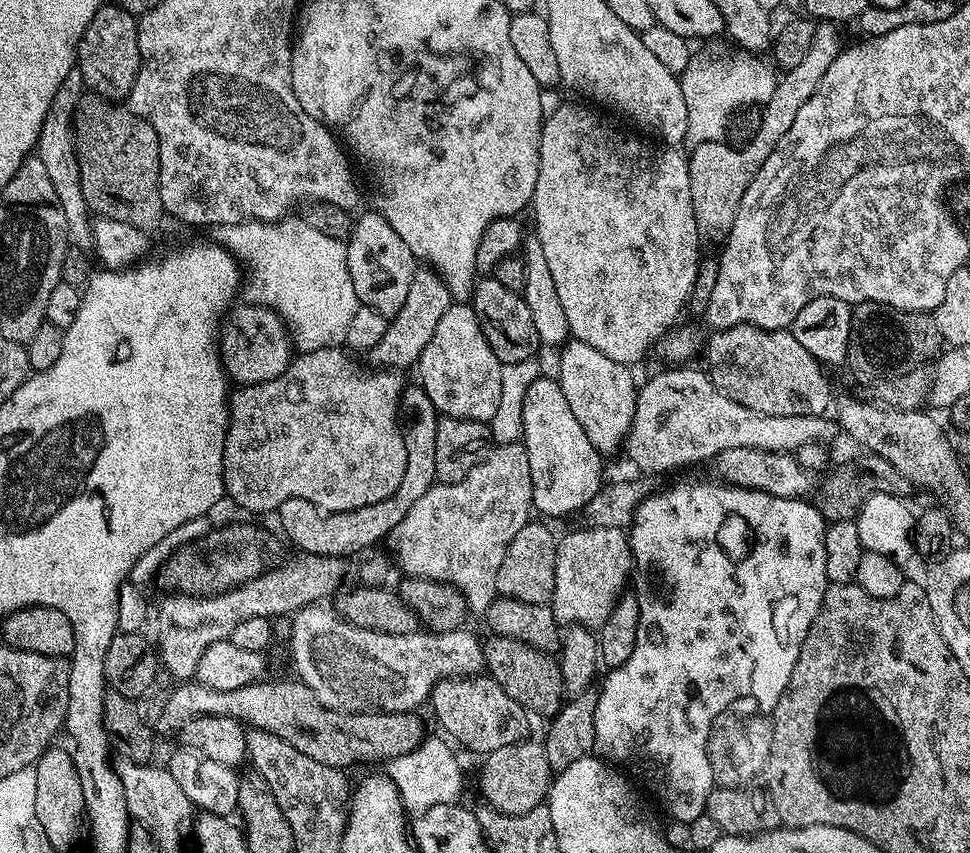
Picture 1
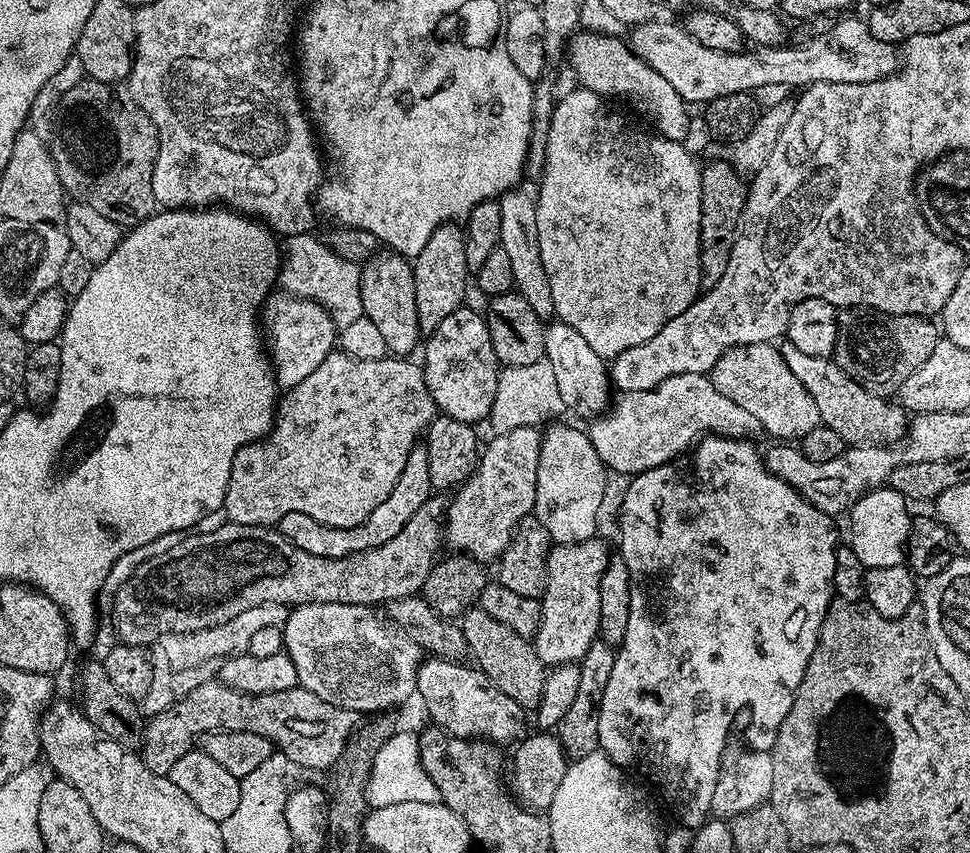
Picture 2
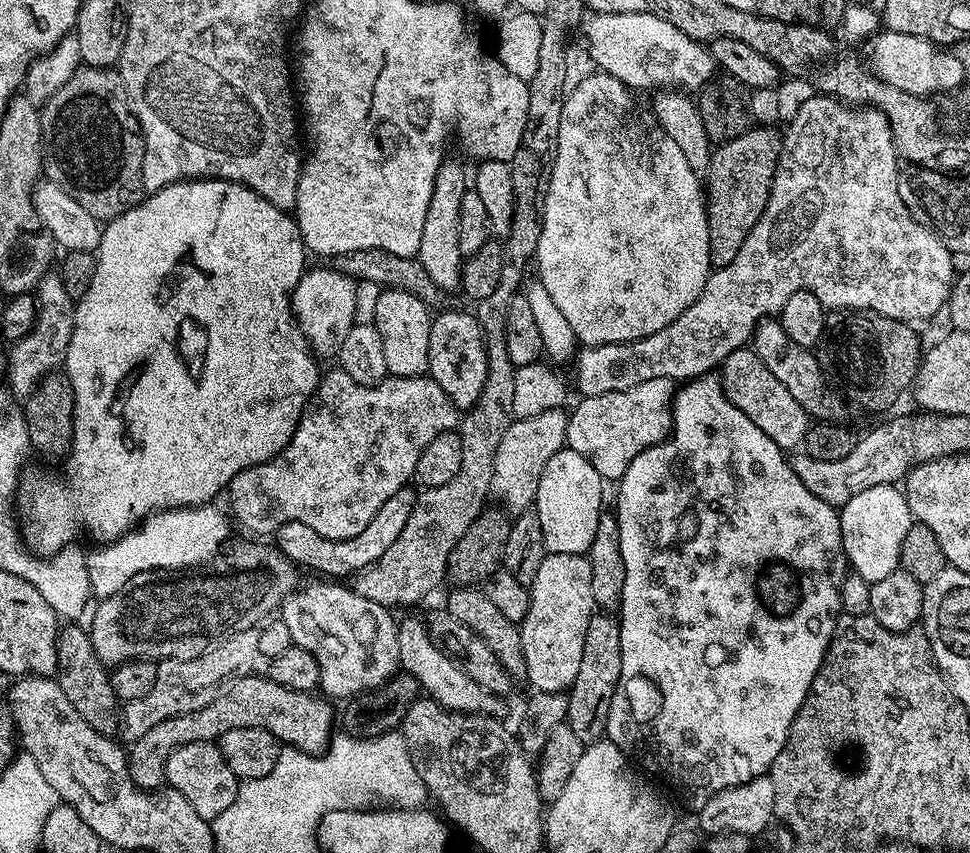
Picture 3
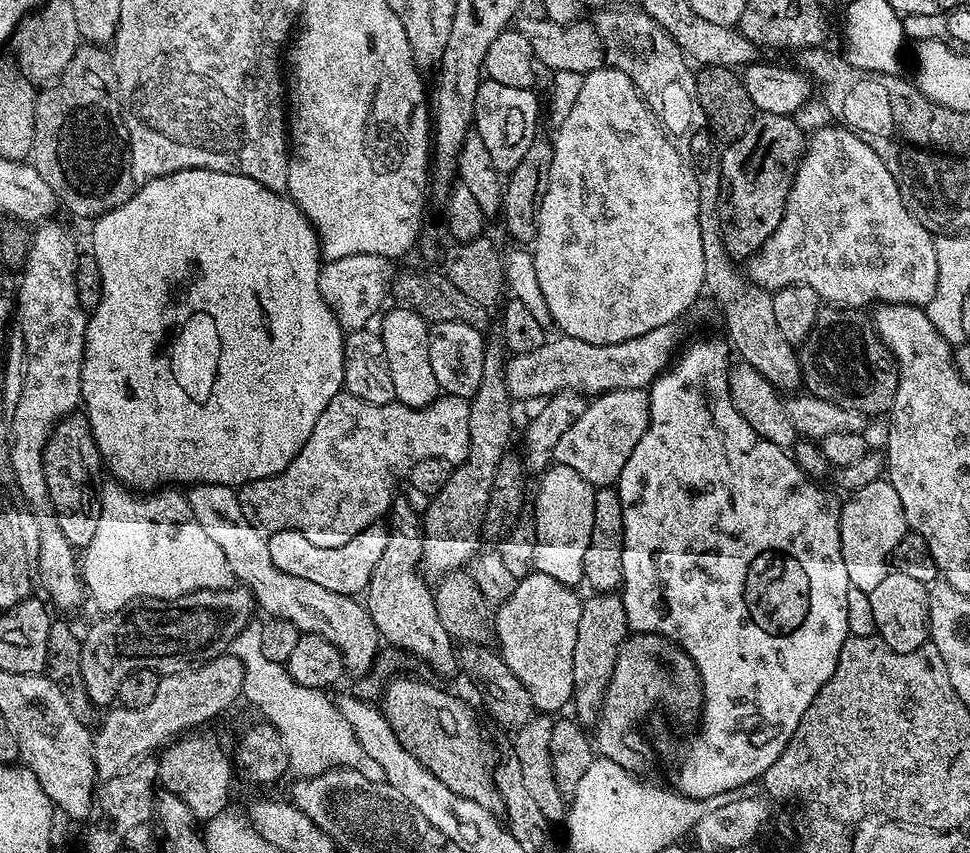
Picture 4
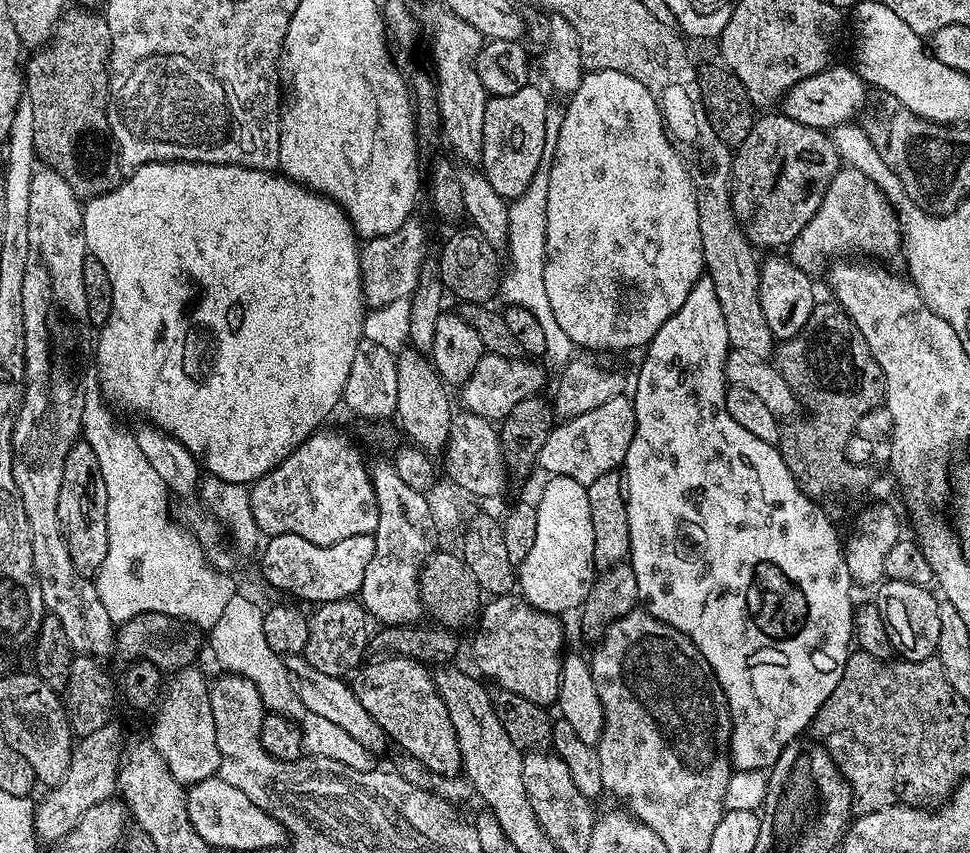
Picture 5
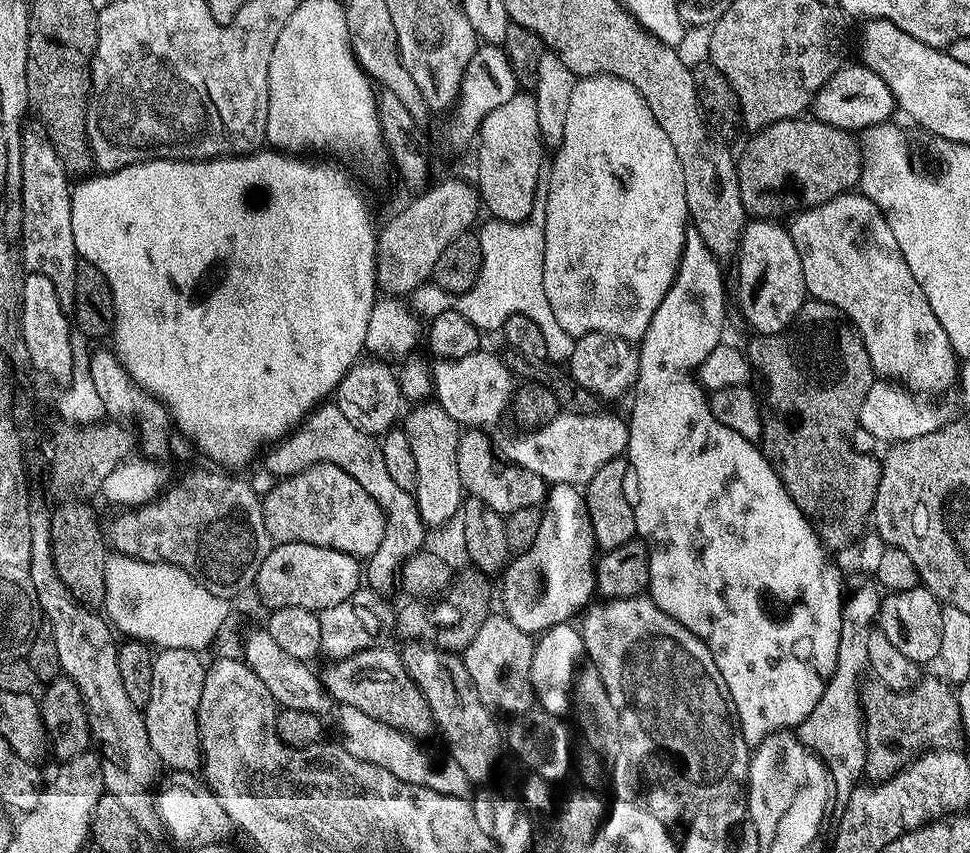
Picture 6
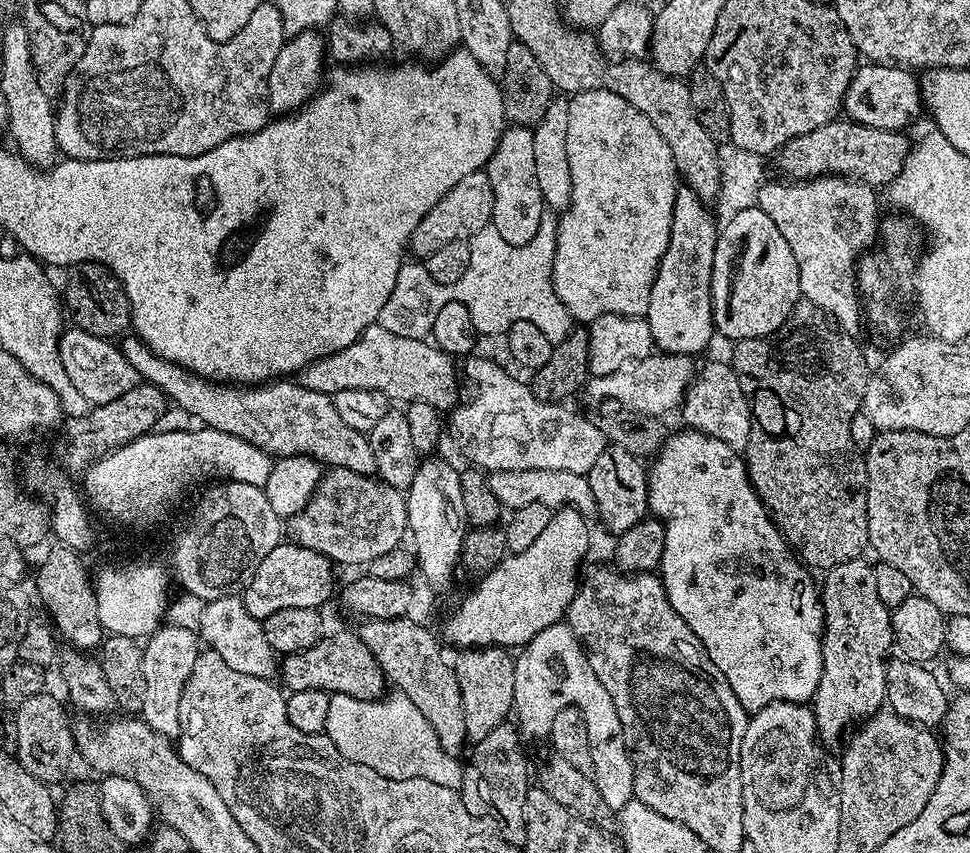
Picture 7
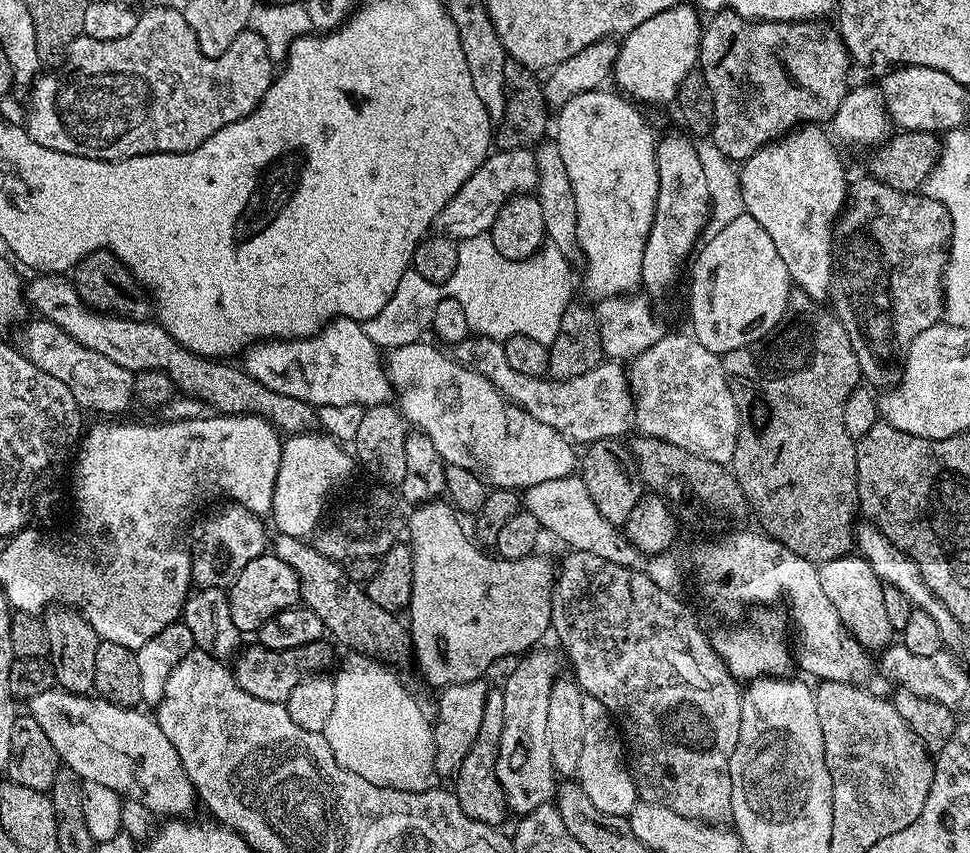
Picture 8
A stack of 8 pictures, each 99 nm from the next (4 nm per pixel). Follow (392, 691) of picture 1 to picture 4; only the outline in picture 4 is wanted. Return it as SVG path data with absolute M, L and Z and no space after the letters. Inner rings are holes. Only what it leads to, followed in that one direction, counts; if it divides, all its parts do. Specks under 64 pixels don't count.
M193 484L187 489L186 495L190 510L194 510L194 518L198 518L206 534L218 542L222 554L226 554L233 577L250 589L259 611L261 608L268 612L264 614L269 617L290 621L301 633L316 632L326 638L342 654L345 669L349 673L363 674L370 670L382 641L380 631L374 626L374 618L370 618L367 607L359 599L334 594L334 590L326 590L306 578L294 578L294 574L278 570L278 566L270 562L268 536L246 522L246 514L242 514L240 498L233 485Z

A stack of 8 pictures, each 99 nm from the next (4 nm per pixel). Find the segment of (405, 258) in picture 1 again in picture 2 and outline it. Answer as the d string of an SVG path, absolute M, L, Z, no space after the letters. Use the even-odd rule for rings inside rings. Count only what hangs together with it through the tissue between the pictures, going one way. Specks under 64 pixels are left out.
M380 250L369 260L364 261L360 274L363 315L368 316L370 322L374 322L374 326L378 326L378 331L381 332L389 353L400 358L412 354L416 343L418 343L417 348L421 343L422 333L418 322L418 306L414 302L411 263L391 250Z

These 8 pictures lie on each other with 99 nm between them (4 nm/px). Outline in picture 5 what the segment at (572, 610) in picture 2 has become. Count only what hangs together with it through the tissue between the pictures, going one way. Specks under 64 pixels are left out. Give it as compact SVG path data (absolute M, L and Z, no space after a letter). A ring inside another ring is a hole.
M516 594L489 599L479 614L475 625L476 637L472 640L472 652L476 655L477 666L480 667L479 675L489 676L497 684L497 689L522 694L522 698L530 698L530 702L535 704L555 705L560 695L560 647L564 644L564 628L560 625L560 620L559 615L538 610Z

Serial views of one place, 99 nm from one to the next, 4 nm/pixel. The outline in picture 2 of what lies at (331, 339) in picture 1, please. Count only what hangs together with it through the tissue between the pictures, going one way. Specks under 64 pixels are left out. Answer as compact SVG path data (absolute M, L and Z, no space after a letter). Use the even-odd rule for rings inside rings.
M312 234L298 235L287 241L279 285L289 295L318 301L330 312L337 327L350 325L364 313L361 300L361 267L342 258L325 241L314 237Z

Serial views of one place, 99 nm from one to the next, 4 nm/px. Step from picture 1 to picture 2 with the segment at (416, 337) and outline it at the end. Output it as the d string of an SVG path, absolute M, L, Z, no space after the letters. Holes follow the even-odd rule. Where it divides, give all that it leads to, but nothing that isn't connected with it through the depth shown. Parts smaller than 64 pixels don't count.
M459 223L440 224L434 234L430 234L430 242L422 246L420 253L411 261L414 278L414 302L418 306L418 322L421 333L431 334L433 330L448 317L454 314L464 303L464 291L470 288L470 273L466 266L466 250L464 249L464 229Z

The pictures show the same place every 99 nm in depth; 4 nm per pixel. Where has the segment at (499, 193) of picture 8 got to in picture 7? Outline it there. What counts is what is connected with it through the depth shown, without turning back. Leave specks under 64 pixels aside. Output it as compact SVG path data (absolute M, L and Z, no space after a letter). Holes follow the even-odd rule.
M481 170L474 174L466 174L466 178L462 178L458 186L449 190L440 199L438 206L434 206L430 214L422 218L422 222L418 222L410 241L411 255L416 258L427 258L430 254L434 254L434 250L442 250L446 242L468 240L474 234L478 234L482 226L491 224L493 210L494 190L490 186L487 171Z

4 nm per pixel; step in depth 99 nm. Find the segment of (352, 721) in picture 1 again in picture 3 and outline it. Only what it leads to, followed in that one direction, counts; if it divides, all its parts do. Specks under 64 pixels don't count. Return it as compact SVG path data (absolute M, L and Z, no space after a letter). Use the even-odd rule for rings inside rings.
M249 674L233 679L223 691L213 695L212 701L205 708L166 718L166 722L158 722L158 726L146 730L142 738L131 741L127 759L133 783L140 789L163 789L166 784L166 762L170 754L174 754L174 750L191 744L211 744L219 741L220 736L226 734L226 730L266 730L274 734L274 738L279 740L281 745L296 748L299 752L323 753L334 735L332 712L328 709L329 701L316 694L295 692L286 686L275 684L271 678L264 677L263 680L256 675Z

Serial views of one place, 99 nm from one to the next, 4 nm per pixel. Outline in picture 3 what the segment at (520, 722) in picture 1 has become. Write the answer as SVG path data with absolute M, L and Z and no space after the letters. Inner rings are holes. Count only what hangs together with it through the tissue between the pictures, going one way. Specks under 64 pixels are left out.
M408 616L401 619L398 624L398 654L400 655L400 668L407 675L416 679L421 689L431 699L437 700L446 710L451 712L471 712L473 714L496 714L499 713L501 697L491 696L474 678L470 678L444 652L440 645L432 641L428 635L425 621L415 620Z

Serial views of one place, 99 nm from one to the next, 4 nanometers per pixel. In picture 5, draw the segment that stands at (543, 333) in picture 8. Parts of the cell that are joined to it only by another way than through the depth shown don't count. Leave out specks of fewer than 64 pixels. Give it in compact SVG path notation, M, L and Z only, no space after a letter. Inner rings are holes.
M551 159L538 162L538 170L534 170L534 178L530 178L530 186L522 190L518 199L508 205L508 269L504 268L502 279L498 284L499 295L504 295L505 305L526 306L534 318L538 318L542 330L546 333L546 350L544 356L552 364L563 366L573 359L574 345L566 330L558 326L554 319L554 310L550 310L550 298L546 295L546 278L544 263L546 262L546 194L550 194Z

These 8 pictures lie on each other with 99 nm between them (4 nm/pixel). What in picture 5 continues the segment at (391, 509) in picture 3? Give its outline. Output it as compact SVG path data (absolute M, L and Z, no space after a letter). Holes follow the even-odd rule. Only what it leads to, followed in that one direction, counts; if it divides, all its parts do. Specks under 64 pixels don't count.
M298 534L273 536L267 543L263 545L264 557L260 560L265 582L280 592L297 596L292 597L297 601L309 600L312 606L355 597L376 549L375 535L366 534L354 534L354 538L342 538L342 542L334 542L330 546L306 542L306 538L298 538Z

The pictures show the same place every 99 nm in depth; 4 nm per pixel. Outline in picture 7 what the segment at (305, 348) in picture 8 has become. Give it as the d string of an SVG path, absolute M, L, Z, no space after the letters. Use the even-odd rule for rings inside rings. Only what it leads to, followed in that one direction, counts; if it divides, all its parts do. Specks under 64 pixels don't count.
M375 323L371 324L353 344L346 346L346 350L338 350L326 358L316 360L309 368L304 368L298 373L298 383L304 388L329 394L334 394L338 390L374 390L382 393L392 402L421 400L435 408L448 410L453 407L452 399L456 396L456 376L458 380L457 365L455 368L452 364L455 364L453 357L427 339L398 337L384 329L382 325Z

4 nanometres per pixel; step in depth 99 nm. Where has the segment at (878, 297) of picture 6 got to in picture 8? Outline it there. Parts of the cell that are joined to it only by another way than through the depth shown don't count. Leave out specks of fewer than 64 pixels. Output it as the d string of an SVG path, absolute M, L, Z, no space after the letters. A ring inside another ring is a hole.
M806 124L762 146L739 167L745 213L752 216L754 222L766 230L766 234L770 234L782 262L786 262L786 270L793 285L810 298L821 302L827 301L832 291L834 229L850 195L850 180L844 177L844 166L835 147L837 145L821 125Z

